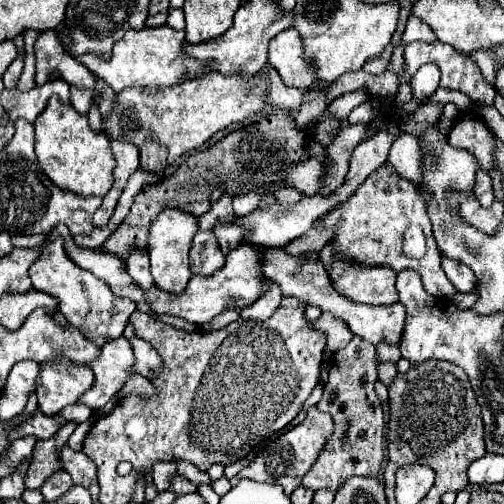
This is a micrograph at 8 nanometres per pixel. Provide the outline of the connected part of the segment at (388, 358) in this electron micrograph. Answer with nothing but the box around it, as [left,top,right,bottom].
[376,342,402,364]

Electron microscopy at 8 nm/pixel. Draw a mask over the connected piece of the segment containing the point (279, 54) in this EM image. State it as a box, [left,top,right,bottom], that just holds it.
[268,28,316,88]

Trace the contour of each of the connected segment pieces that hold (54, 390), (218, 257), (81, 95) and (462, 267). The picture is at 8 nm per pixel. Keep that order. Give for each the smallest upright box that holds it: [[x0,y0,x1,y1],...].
[[36,360,94,416],[190,230,224,276],[70,86,92,114],[442,256,478,292]]

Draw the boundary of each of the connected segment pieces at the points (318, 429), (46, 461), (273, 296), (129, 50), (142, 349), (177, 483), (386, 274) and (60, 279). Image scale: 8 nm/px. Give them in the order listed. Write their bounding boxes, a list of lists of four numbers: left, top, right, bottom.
[[230,406,334,496],[26,422,76,490],[240,286,282,322],[78,26,206,92],[130,338,162,380],[170,476,196,494],[318,242,398,304],[28,236,136,346]]

